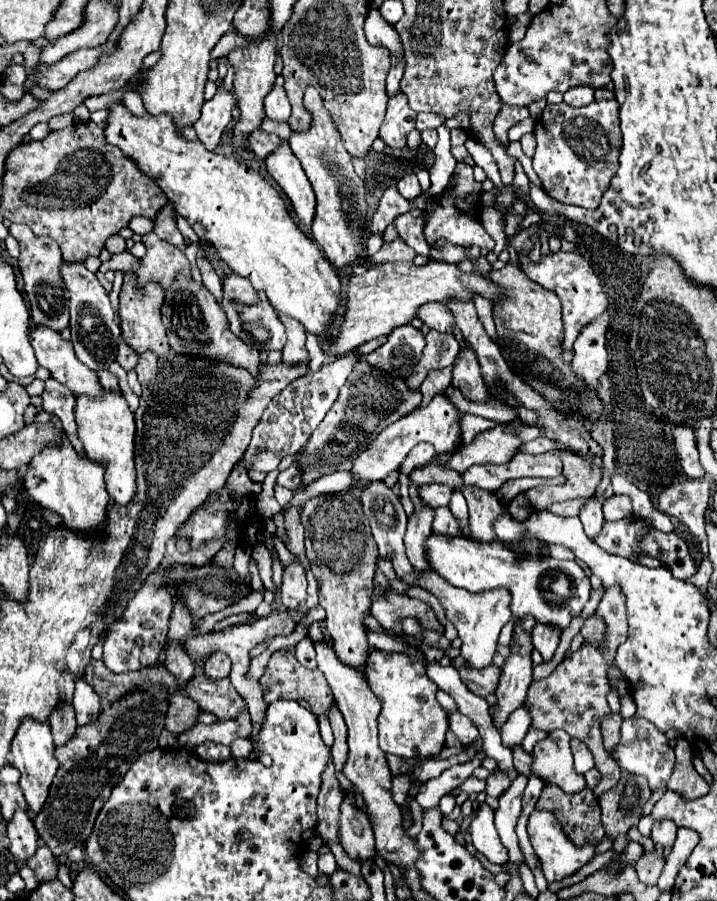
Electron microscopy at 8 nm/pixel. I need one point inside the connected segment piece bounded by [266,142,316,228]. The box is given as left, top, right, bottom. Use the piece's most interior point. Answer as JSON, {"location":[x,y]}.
{"location":[282,165]}

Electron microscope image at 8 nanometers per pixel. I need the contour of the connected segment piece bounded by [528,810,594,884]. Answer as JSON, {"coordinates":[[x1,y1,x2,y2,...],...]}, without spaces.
{"coordinates":[[534,810,530,814,528,836,534,852,540,858,542,872,550,884,572,876,594,856,594,846,590,844,584,848,572,846,550,812]]}

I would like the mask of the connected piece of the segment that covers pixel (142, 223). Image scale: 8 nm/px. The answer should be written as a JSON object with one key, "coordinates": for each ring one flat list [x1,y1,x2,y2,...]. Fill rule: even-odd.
{"coordinates":[[136,216,136,218,130,220,130,228,132,228,136,234,148,234,148,232,152,232,154,224,152,224,146,216]]}

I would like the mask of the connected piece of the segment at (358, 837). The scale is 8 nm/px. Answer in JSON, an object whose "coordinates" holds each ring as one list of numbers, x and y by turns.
{"coordinates":[[348,798,342,802,342,818,340,818,340,844,344,852,358,864,364,860,372,860,376,856,374,848,374,832,364,814,364,810,354,808]]}

